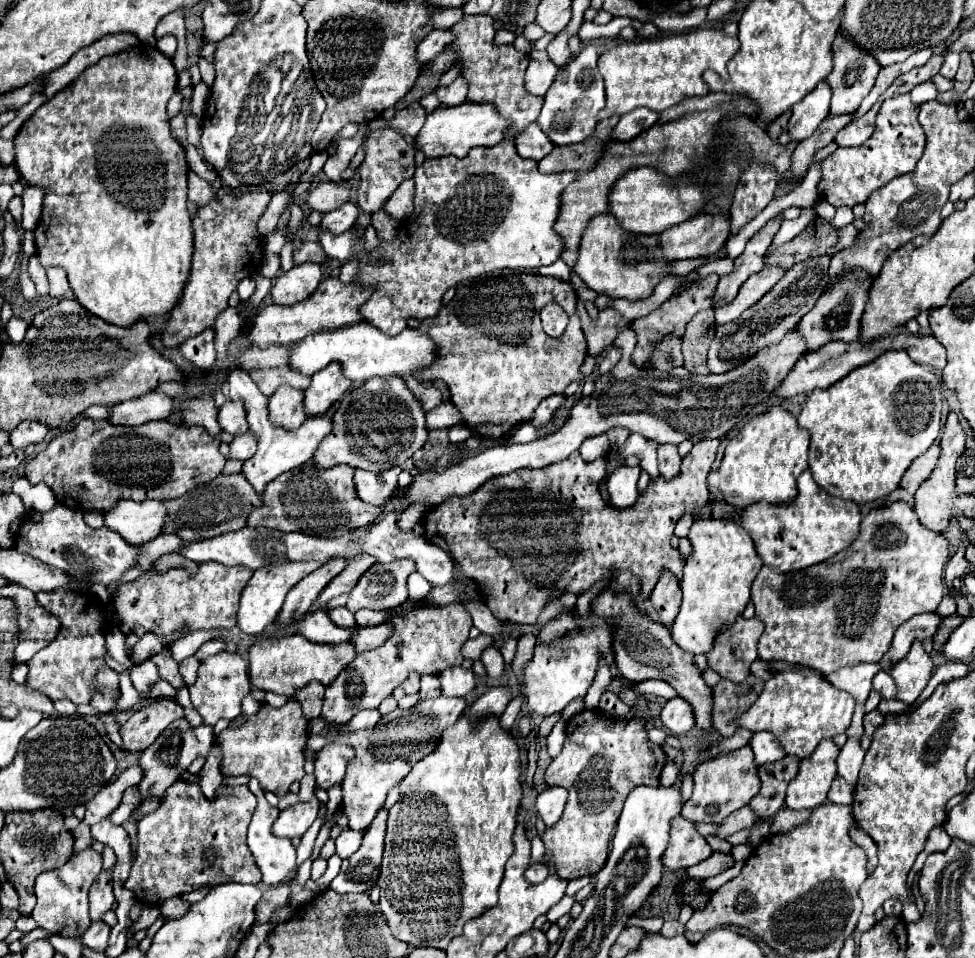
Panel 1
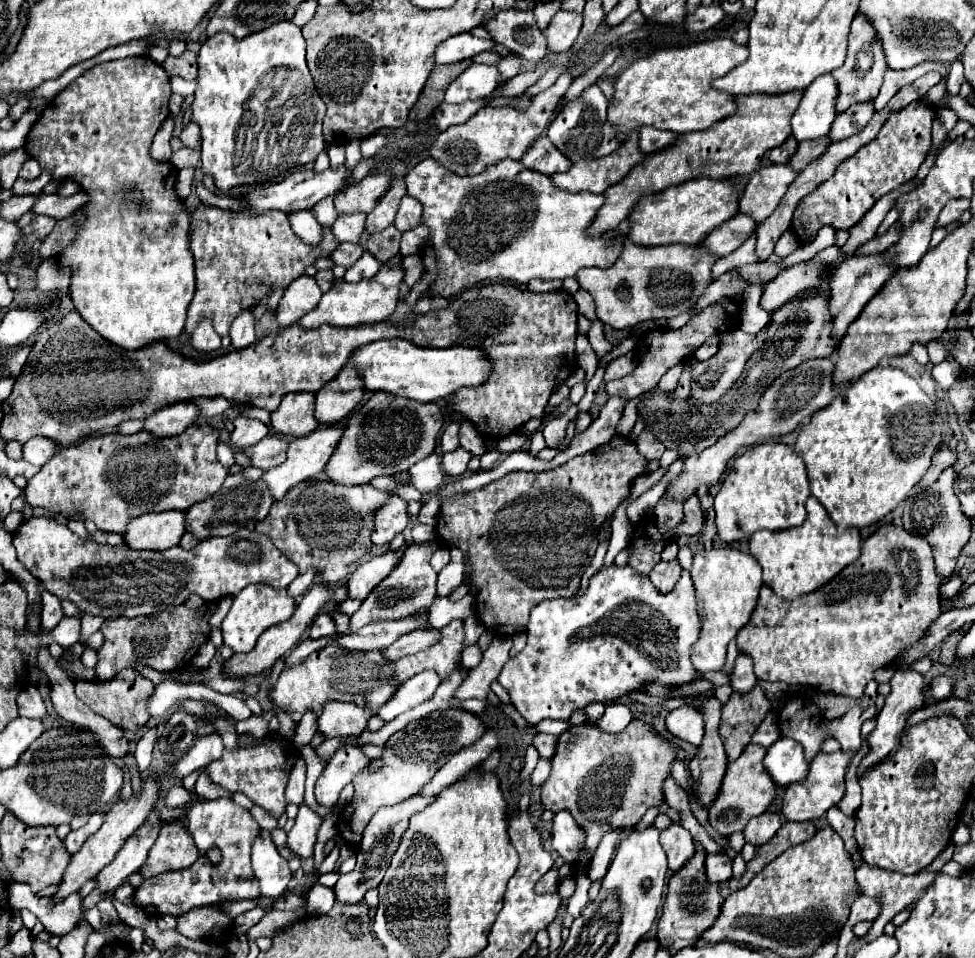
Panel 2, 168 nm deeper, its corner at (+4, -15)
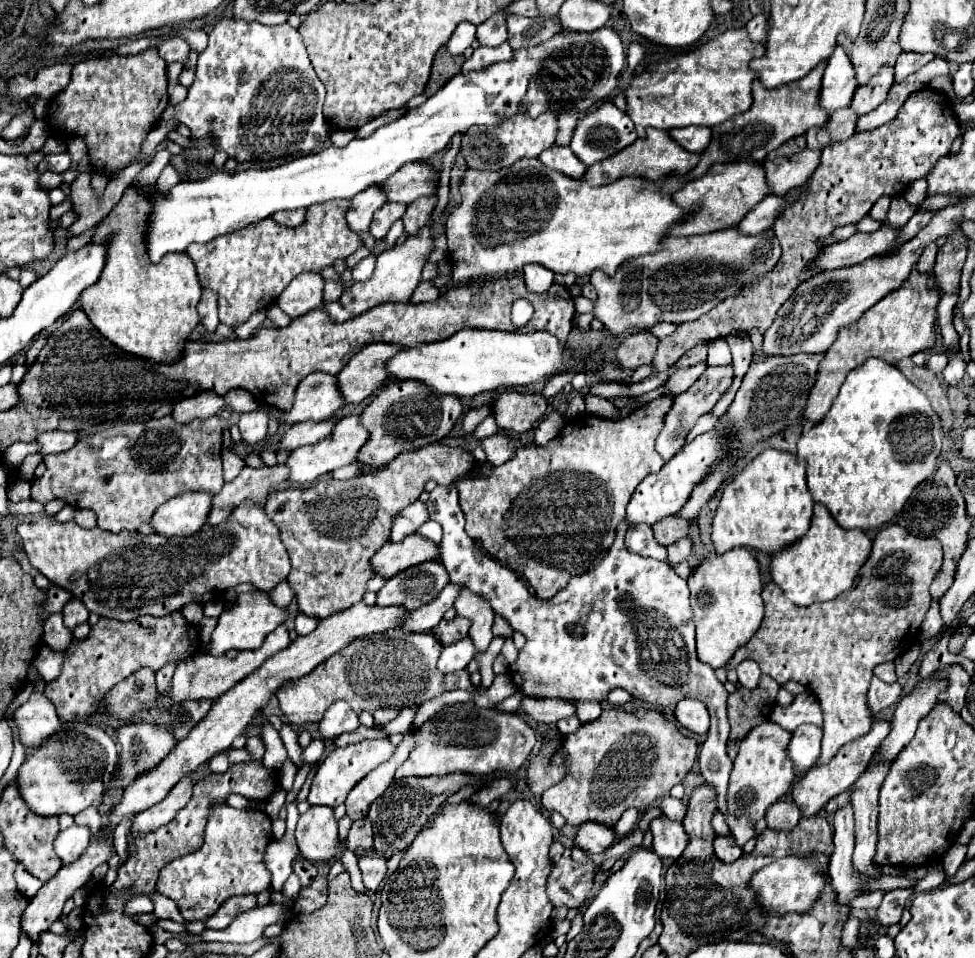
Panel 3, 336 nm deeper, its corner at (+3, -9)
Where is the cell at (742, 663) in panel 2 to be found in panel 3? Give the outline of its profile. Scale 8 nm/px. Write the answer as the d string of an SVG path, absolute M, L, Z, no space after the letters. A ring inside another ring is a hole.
M743 661L737 665L737 675L739 675L739 683L747 689L755 689L761 677L761 669L757 663L753 661Z

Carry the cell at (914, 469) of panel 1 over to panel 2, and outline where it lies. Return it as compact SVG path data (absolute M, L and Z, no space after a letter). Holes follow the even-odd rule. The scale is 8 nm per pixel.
M940 449L940 451L932 457L932 465L930 465L930 469L926 471L924 479L920 479L918 487L926 489L928 485L932 485L932 483L938 479L938 475L942 473L942 469L946 469L948 465L954 465L954 463L956 463L956 451L950 451L950 449Z

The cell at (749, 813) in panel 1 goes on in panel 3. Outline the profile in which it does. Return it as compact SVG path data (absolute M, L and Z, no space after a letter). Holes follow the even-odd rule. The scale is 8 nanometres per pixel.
M777 801L767 811L767 825L775 831L791 831L801 819L801 809L795 801Z

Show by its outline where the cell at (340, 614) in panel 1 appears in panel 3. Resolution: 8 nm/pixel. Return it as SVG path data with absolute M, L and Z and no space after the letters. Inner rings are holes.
M299 613L295 619L295 631L297 631L297 635L309 635L317 627L317 623L319 623L319 619Z

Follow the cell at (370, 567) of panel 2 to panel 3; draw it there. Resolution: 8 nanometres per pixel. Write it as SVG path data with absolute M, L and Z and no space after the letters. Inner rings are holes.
M409 535L401 543L385 543L371 559L371 565L377 575L389 579L409 567L439 559L439 555L439 543L433 543L421 535Z

